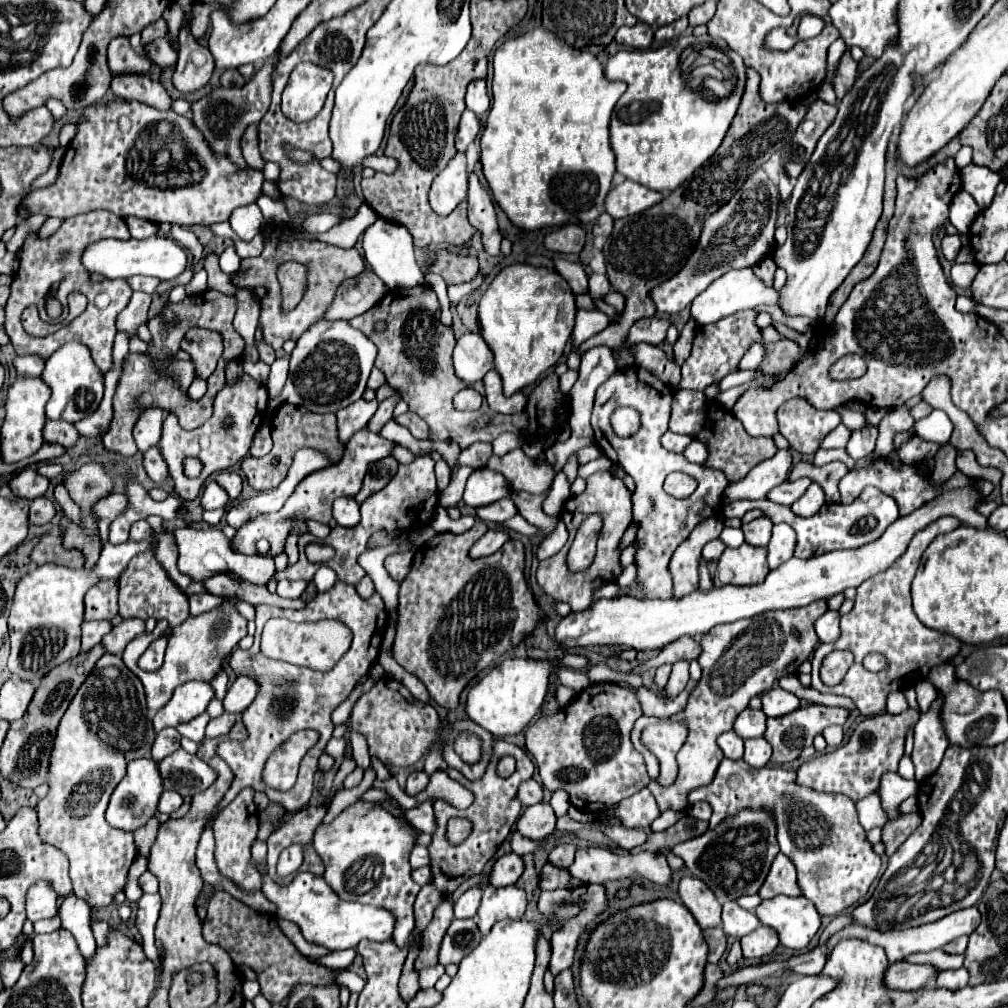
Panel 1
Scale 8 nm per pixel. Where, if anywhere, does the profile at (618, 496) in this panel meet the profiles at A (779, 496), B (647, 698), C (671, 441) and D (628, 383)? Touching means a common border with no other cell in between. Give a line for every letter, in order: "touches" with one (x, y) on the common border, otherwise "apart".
A: apart
B: apart
C: apart
D: touches (632, 508)

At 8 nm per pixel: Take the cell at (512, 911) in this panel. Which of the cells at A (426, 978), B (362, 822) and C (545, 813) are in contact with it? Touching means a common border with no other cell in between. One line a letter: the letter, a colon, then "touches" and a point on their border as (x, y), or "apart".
A: apart
B: apart
C: apart

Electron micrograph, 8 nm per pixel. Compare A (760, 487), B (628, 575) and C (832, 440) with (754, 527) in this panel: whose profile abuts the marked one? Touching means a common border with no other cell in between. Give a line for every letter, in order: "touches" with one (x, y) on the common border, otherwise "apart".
A: apart
B: apart
C: apart

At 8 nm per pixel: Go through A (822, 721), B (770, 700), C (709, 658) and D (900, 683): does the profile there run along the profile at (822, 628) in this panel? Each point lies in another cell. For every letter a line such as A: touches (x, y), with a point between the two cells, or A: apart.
A: apart
B: apart
C: touches (814, 625)
D: touches (837, 638)

